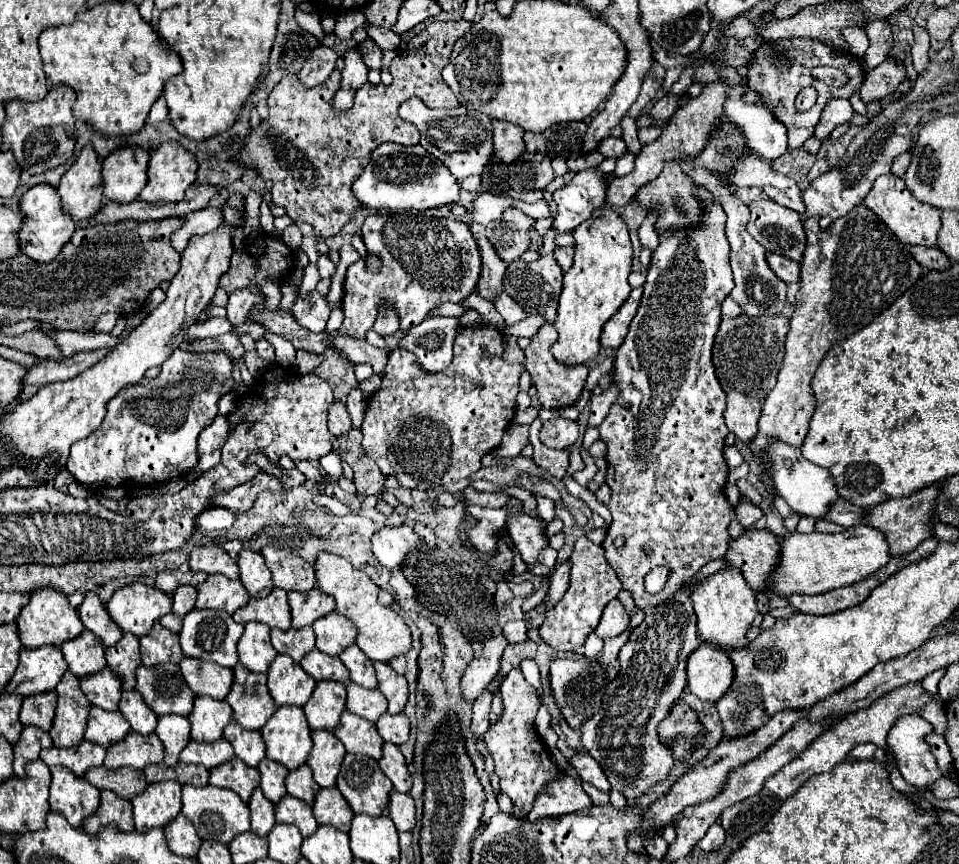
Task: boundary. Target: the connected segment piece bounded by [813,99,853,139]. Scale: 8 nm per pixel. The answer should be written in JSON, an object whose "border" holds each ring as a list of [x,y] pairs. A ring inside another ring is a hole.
{"border":[[[835,99],[821,115],[821,123],[815,127],[815,137],[819,139],[825,139],[837,125],[843,125],[843,123],[849,123],[853,117],[853,111],[851,111],[851,103],[847,99]]]}

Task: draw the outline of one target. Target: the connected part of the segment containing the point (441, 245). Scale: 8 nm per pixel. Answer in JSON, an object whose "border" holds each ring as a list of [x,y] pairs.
{"border":[[[417,213],[403,215],[371,215],[361,227],[361,237],[367,247],[367,255],[381,261],[379,271],[371,273],[363,265],[363,257],[347,269],[345,295],[341,309],[345,321],[341,333],[351,333],[353,337],[365,337],[373,327],[379,305],[391,303],[401,319],[401,331],[411,329],[423,321],[431,309],[441,303],[461,303],[469,293],[475,291],[475,281],[479,279],[481,257],[475,245],[469,225],[449,219],[423,217]]]}

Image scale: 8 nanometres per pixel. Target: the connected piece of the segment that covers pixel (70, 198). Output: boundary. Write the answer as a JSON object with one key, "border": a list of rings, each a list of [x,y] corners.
{"border":[[[85,145],[81,149],[81,155],[61,177],[57,191],[63,201],[63,211],[69,213],[77,225],[85,223],[101,209],[101,159],[97,157],[93,145]]]}

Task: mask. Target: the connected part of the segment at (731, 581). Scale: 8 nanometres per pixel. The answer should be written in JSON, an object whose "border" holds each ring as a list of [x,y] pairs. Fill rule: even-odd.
{"border":[[[725,565],[721,571],[709,575],[703,583],[699,583],[691,591],[691,601],[697,615],[697,629],[703,641],[717,643],[727,651],[747,645],[745,635],[751,629],[751,623],[757,615],[757,603],[755,603],[755,593],[749,589],[741,569]]]}

